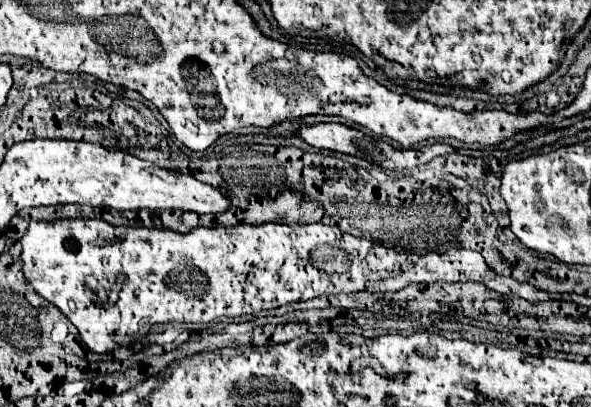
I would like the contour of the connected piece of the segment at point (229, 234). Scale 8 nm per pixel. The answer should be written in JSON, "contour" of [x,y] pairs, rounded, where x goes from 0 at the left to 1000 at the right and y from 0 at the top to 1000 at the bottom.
{"contour":[[[93,538],[93,543],[52,543],[39,587],[39,622],[36,622],[36,666],[42,676],[42,690],[49,695],[49,705],[73,735],[80,735],[83,744],[90,744],[134,813],[137,838],[161,867],[188,867],[201,853],[212,853],[225,838],[235,838],[239,828],[245,828],[262,799],[269,794],[289,794],[289,789],[303,789],[303,794],[357,794],[371,779],[404,779],[404,774],[418,774],[418,769],[435,769],[445,759],[465,759],[475,749],[486,749],[492,740],[519,740],[540,725],[567,725],[567,720],[604,720],[604,715],[628,715],[628,720],[655,720],[675,715],[682,705],[689,705],[692,695],[706,690],[706,695],[733,695],[733,690],[810,690],[817,700],[824,700],[827,710],[844,715],[848,725],[875,725],[895,744],[912,744],[912,740],[926,740],[926,735],[953,735],[953,740],[966,740],[966,720],[946,725],[946,720],[926,720],[915,715],[895,695],[878,695],[868,681],[851,681],[841,676],[834,661],[824,656],[821,636],[807,622],[807,617],[794,617],[794,612],[756,612],[753,622],[723,622],[723,627],[706,627],[706,622],[675,622],[662,607],[648,607],[638,602],[631,592],[621,592],[614,582],[597,582],[594,592],[591,582],[584,582],[584,572],[577,572],[574,558],[553,558],[553,553],[469,553],[469,548],[445,548],[438,558],[428,553],[401,553],[401,558],[330,558],[320,572],[299,572],[293,563],[252,563],[252,558],[191,558],[184,548],[178,548],[174,538]]]}

